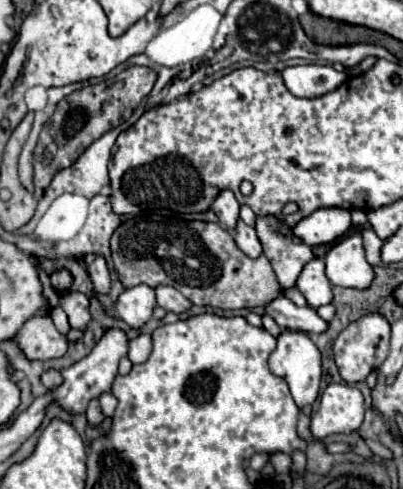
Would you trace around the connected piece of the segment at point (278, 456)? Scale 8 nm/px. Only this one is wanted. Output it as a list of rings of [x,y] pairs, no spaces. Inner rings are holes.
[[[273,453],[271,455],[271,463],[273,463],[273,467],[275,467],[277,473],[289,473],[291,457],[289,455],[283,455],[283,453]]]

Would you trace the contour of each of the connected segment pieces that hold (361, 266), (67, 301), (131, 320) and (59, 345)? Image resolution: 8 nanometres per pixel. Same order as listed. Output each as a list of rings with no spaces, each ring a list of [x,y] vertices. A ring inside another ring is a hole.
[[[359,231],[339,239],[325,257],[327,279],[333,285],[349,289],[369,289],[375,273],[365,257],[365,247]]]
[[[67,291],[59,295],[59,305],[69,315],[73,329],[85,329],[89,323],[89,299],[79,291]]]
[[[137,285],[137,287],[125,289],[119,295],[115,303],[115,311],[121,321],[125,321],[133,329],[139,329],[151,319],[155,305],[157,305],[155,289],[147,285]]]
[[[35,317],[29,319],[15,341],[21,345],[23,353],[29,359],[53,359],[53,357],[63,357],[69,349],[69,341],[65,335],[61,335],[51,317]]]

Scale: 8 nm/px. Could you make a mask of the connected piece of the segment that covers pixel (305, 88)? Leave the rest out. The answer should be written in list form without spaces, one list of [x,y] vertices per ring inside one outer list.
[[[297,65],[283,71],[283,81],[295,97],[321,97],[347,79],[331,65]]]

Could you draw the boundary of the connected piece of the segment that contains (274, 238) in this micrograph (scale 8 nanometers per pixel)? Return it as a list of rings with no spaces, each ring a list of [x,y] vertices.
[[[271,217],[257,219],[257,235],[259,239],[263,239],[265,257],[271,261],[273,271],[277,273],[277,279],[285,289],[283,295],[300,307],[308,306],[304,296],[295,287],[295,281],[301,275],[303,267],[313,259],[313,251],[309,247],[297,247],[291,241],[293,231],[285,223],[279,223]]]

